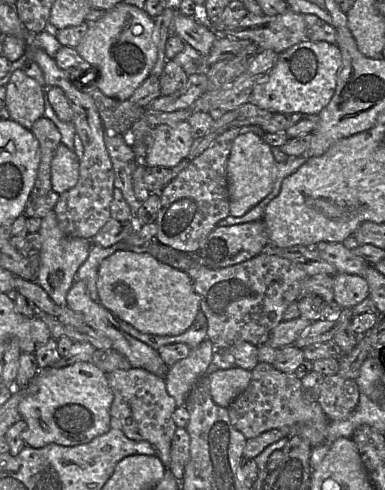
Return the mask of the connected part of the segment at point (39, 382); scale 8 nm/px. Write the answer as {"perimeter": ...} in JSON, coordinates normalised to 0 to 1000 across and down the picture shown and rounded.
{"perimeter":[[[197,739],[171,749],[104,753],[62,788],[47,841],[70,865],[57,896],[70,910],[109,914],[143,904],[197,910],[234,902],[286,873],[294,800],[278,763],[236,739]]]}

